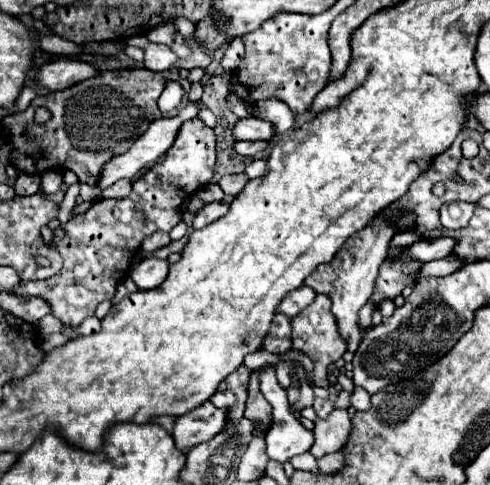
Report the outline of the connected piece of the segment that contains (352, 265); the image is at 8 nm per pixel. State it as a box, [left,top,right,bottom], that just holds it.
[305,219,397,353]

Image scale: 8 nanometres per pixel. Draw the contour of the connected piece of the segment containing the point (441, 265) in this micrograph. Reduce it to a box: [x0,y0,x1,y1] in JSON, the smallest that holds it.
[417,255,463,279]

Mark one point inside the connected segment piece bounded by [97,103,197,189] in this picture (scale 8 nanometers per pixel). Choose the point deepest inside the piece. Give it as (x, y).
(151, 146)

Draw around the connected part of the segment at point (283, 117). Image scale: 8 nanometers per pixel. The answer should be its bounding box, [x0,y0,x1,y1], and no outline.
[253,99,293,135]

